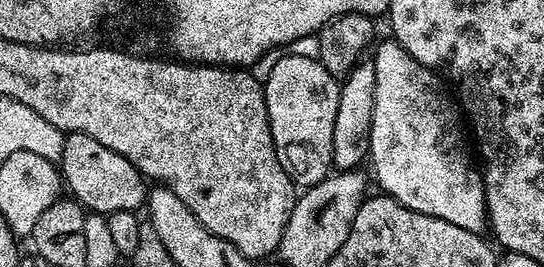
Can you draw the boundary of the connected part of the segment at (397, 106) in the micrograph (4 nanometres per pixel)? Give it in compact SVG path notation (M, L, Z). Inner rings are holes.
M394 38L386 39L380 39L374 45L375 101L369 153L374 183L376 180L386 195L401 202L401 206L409 210L445 218L445 222L453 222L453 226L461 226L461 230L486 233L489 225L483 177L480 169L471 165L471 160L463 149L463 132L459 129L458 118L455 117L456 105L453 100L451 105L450 98L443 93L443 84L439 81L440 73L417 62L417 58L410 56Z

